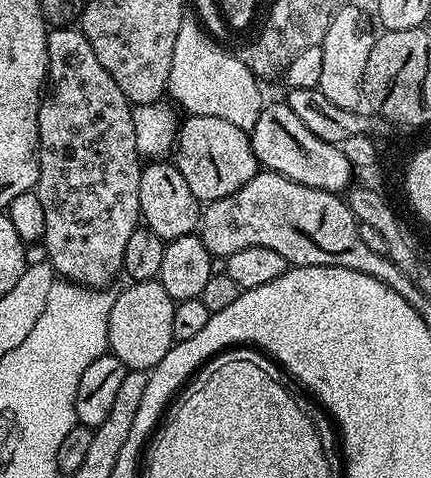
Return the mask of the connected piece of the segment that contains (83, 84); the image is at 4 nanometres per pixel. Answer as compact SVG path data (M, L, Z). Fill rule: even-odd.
M74 25L47 31L47 82L49 89L39 103L39 183L34 188L45 211L41 245L47 249L47 261L60 279L77 286L107 288L115 277L120 277L125 243L141 224L139 189L143 166L131 115L133 107L117 80L97 60L82 29Z

